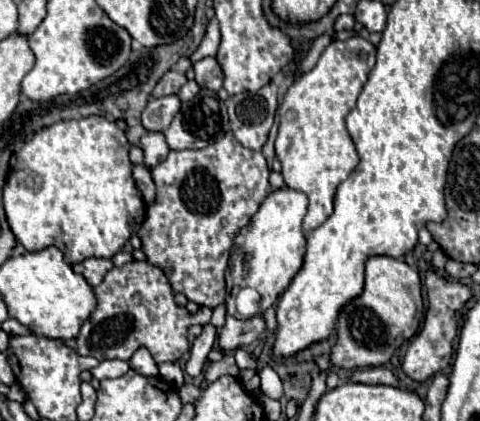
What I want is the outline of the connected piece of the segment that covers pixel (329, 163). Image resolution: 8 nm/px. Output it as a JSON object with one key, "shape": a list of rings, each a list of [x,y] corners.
{"shape":[[[360,36],[332,42],[320,54],[316,66],[288,88],[284,102],[278,108],[280,128],[276,138],[276,158],[282,164],[286,186],[308,196],[310,204],[302,222],[304,232],[318,228],[332,214],[332,198],[338,184],[344,182],[360,162],[344,118],[356,106],[358,94],[366,84],[374,62],[376,48]]]}

